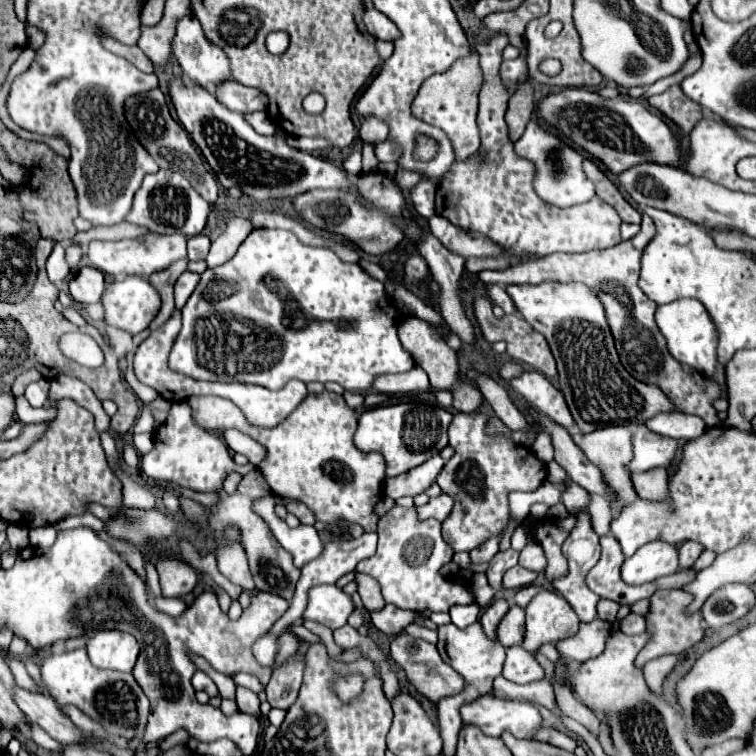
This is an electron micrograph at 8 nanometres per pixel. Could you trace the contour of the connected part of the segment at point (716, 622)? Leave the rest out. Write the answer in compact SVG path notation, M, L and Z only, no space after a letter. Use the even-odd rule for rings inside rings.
M731 583L717 589L701 607L703 619L709 627L721 627L741 619L755 605L755 595L749 585Z

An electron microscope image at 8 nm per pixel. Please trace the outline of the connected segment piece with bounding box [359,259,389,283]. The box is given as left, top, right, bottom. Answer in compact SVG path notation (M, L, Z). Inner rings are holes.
M361 259L359 261L359 265L373 277L373 279L377 279L377 281L381 281L381 283L387 283L389 281L389 277L387 277L387 273L377 265L377 263L371 263L369 259Z

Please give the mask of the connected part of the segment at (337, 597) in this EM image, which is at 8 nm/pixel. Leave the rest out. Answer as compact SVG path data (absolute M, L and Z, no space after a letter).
M319 585L309 591L309 605L303 613L305 619L327 625L329 629L343 627L353 613L355 605L351 595L347 595L337 585Z

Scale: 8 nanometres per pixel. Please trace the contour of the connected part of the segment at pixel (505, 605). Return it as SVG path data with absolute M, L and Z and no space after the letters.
M495 599L481 615L481 623L483 623L483 629L485 633L495 639L495 629L497 629L497 623L503 619L503 615L509 611L509 601L507 599Z

